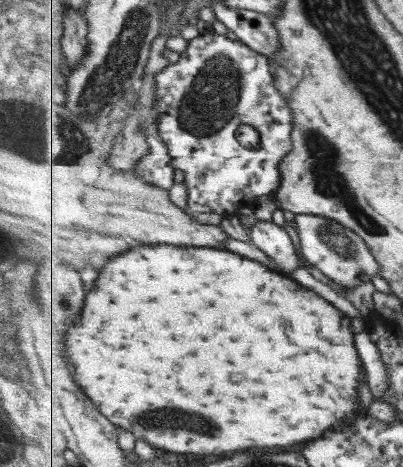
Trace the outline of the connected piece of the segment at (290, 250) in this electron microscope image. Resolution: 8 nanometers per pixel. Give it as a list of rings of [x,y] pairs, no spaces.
[[[261,220],[248,230],[248,234],[251,242],[273,261],[275,270],[278,272],[290,276],[291,270],[303,266],[295,253],[295,244],[293,244],[291,234],[283,226]]]

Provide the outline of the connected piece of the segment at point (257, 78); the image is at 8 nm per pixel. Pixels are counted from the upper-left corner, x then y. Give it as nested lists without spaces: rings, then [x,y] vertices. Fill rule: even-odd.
[[[216,33],[200,35],[189,40],[186,50],[181,53],[179,62],[175,64],[169,64],[167,68],[163,69],[156,76],[156,110],[160,113],[158,120],[158,129],[163,142],[167,144],[170,156],[172,157],[173,168],[182,170],[184,172],[184,184],[186,185],[186,191],[188,193],[187,204],[190,211],[194,214],[199,212],[215,212],[221,216],[226,215],[233,216],[243,206],[251,206],[254,202],[254,198],[257,196],[268,195],[273,197],[277,190],[281,188],[281,181],[284,177],[281,176],[281,163],[283,163],[285,156],[288,156],[289,152],[292,152],[293,142],[293,116],[291,116],[291,110],[285,102],[285,98],[281,96],[281,92],[276,88],[275,78],[273,78],[272,72],[273,66],[269,64],[268,57],[256,49],[252,49],[249,45],[245,45],[239,40],[230,40],[229,38]],[[245,124],[255,126],[259,133],[261,133],[261,148],[258,150],[250,150],[238,142],[237,129]]]

